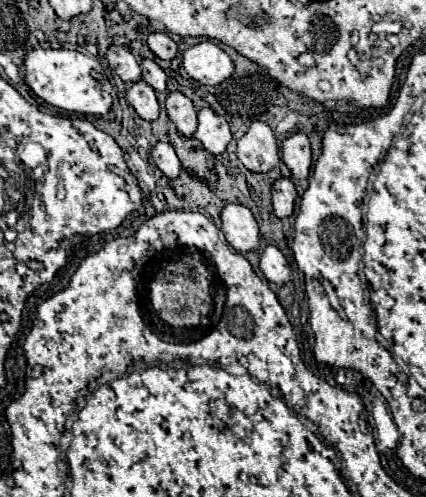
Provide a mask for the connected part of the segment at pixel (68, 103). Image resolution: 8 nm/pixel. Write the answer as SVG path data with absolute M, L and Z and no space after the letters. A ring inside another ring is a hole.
M64 48L32 50L26 54L24 72L26 72L26 84L34 90L34 94L60 110L80 112L86 116L88 114L104 116L112 106L114 88L94 56L86 56L82 52L64 50Z

